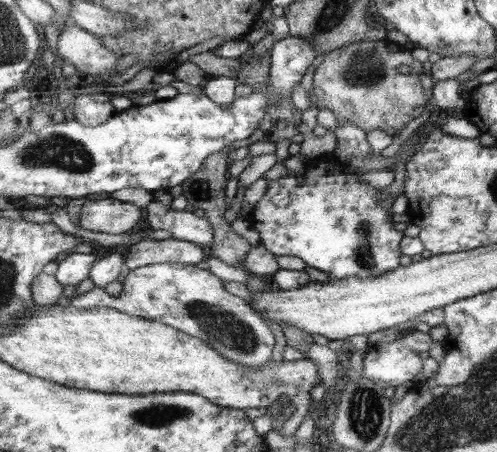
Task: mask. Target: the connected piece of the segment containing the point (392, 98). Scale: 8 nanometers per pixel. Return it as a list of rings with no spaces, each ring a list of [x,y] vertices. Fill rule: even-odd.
[[[385,38],[379,40],[367,40],[355,42],[330,51],[325,55],[323,61],[314,72],[313,87],[309,93],[309,100],[316,109],[327,108],[334,113],[336,119],[347,120],[353,122],[361,129],[368,131],[385,130],[389,134],[395,135],[413,118],[413,112],[417,108],[423,108],[430,99],[429,95],[425,95],[425,89],[421,85],[420,75],[423,73],[425,63],[417,61],[411,50],[397,43],[391,43]],[[407,65],[410,72],[401,73],[399,67]]]

